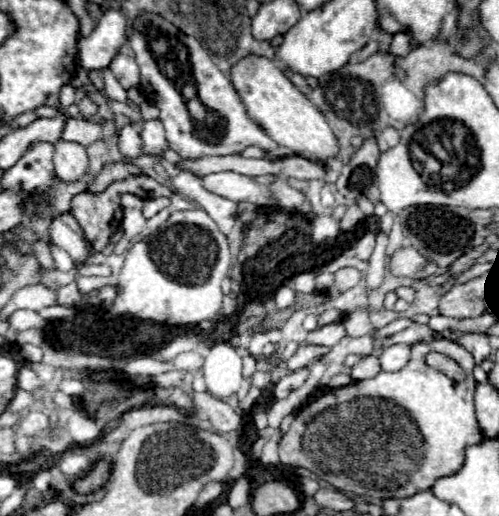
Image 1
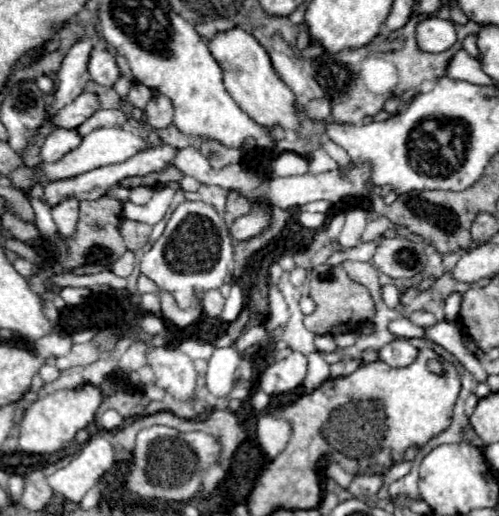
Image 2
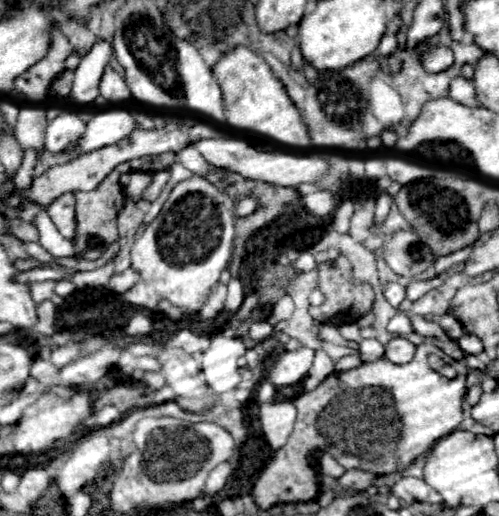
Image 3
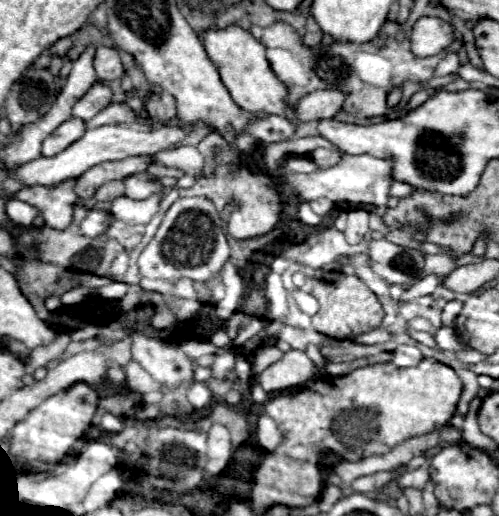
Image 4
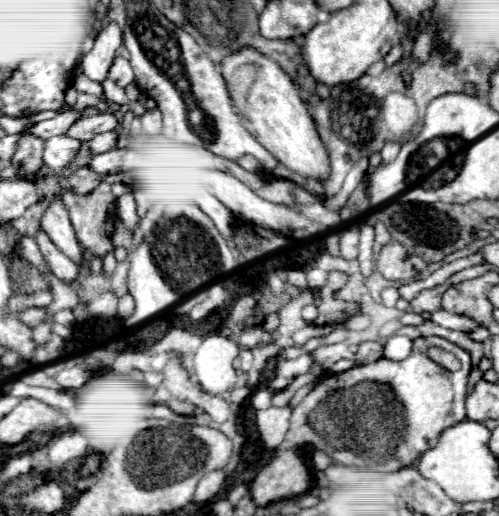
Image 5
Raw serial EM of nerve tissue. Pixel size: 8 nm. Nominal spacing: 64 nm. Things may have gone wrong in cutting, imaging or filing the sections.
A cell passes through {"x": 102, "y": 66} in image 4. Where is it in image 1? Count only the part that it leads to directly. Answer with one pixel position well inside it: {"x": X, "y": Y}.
{"x": 125, "y": 69}

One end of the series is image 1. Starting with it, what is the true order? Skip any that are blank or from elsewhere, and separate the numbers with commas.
1, 5, 3, 2, 4

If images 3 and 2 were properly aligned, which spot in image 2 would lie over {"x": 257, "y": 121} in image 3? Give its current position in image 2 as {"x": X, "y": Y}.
{"x": 259, "y": 101}

